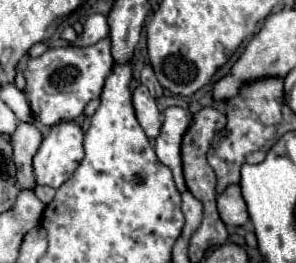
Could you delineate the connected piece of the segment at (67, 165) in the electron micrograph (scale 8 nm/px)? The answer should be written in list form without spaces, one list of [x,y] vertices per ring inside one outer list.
[[[65,121],[51,129],[33,157],[37,185],[61,187],[83,159],[83,131],[77,123]]]

